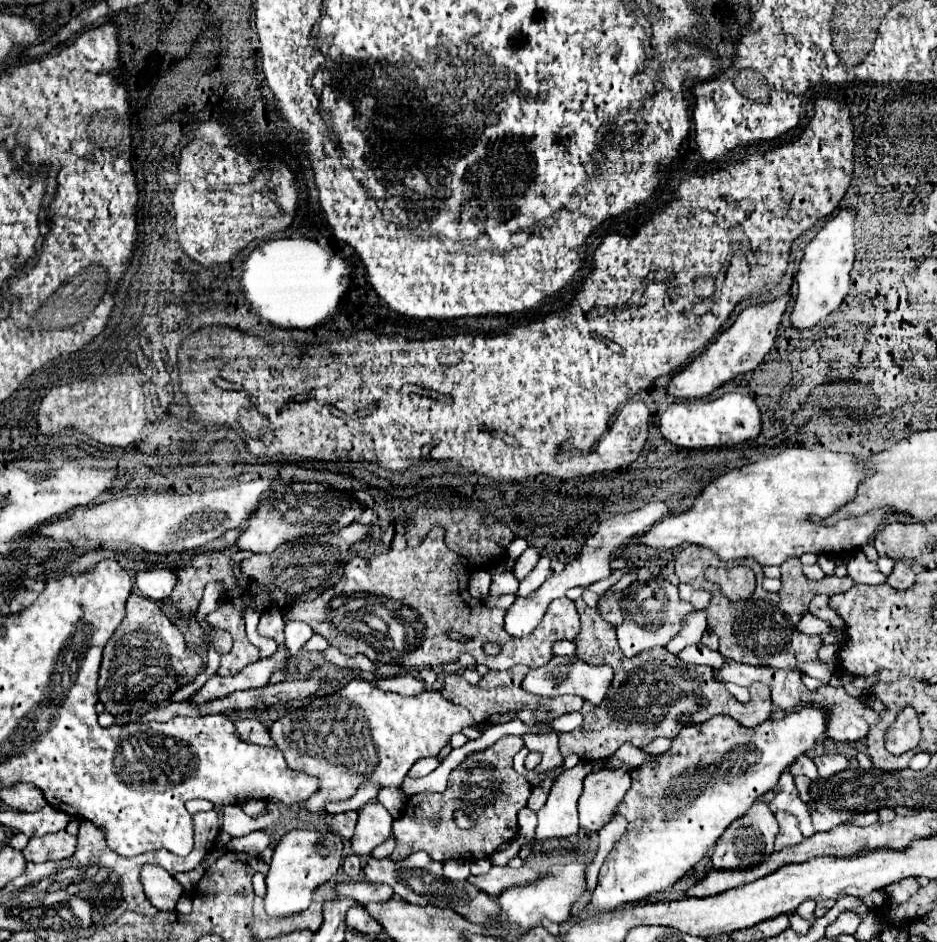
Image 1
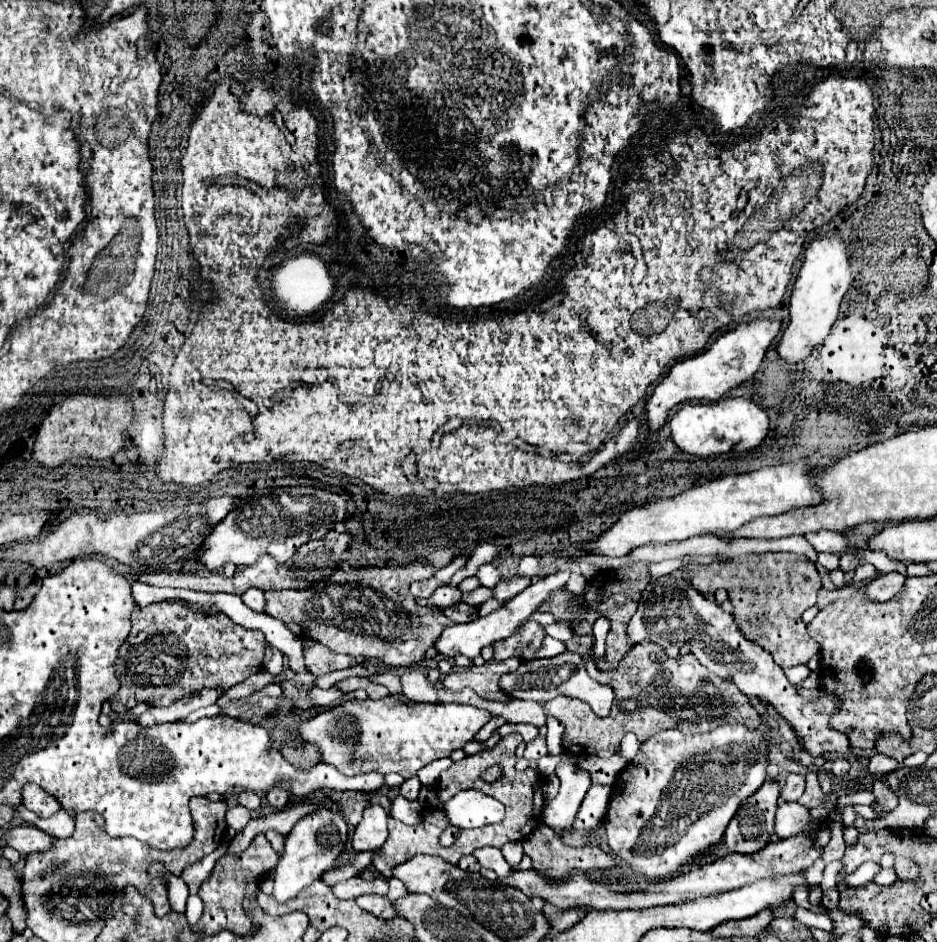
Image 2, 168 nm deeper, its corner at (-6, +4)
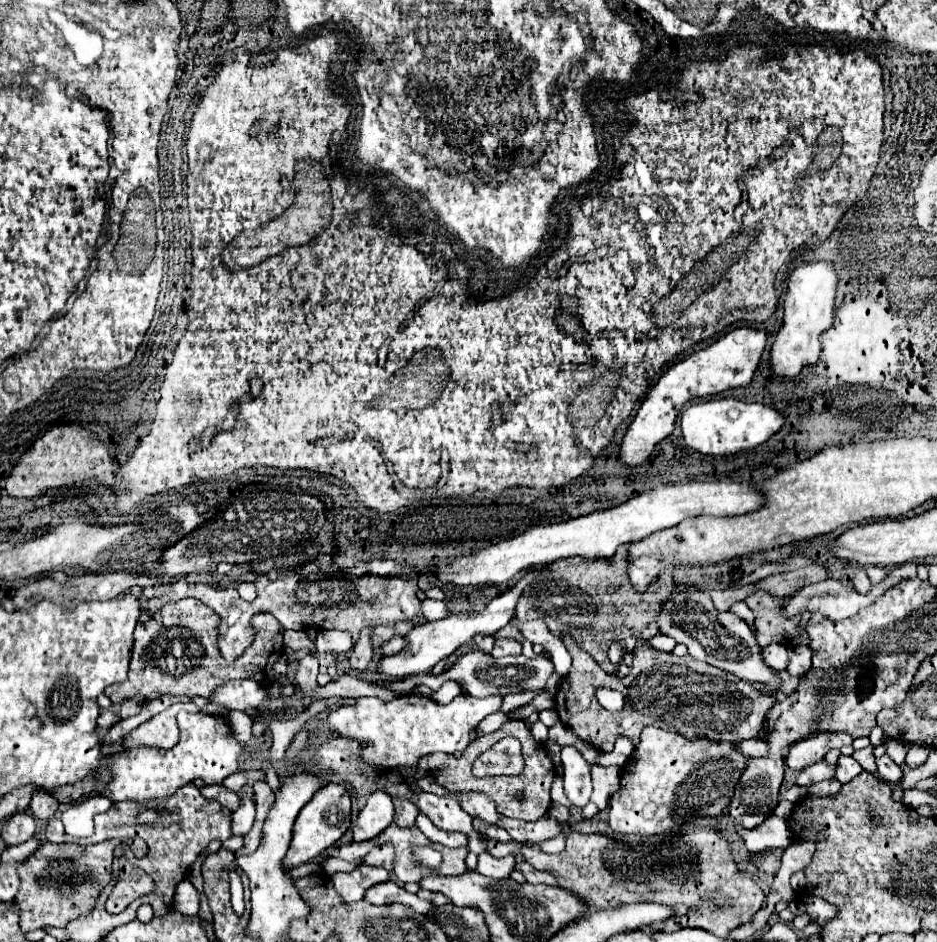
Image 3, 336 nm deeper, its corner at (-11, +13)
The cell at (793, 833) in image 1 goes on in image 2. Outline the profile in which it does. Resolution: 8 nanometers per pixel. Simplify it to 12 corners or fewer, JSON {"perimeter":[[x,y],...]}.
{"perimeter":[[798,802],[778,806],[776,834],[802,834],[810,814]]}

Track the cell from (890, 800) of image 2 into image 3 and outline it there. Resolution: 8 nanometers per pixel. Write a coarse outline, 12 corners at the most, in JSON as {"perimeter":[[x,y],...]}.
{"perimeter":[[887,755],[877,759],[879,777],[897,785],[901,767]]}

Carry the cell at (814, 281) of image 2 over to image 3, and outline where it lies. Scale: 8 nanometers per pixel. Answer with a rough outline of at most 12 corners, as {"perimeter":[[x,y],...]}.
{"perimeter":[[831,263],[797,267],[787,283],[771,371],[817,363],[833,323]]}

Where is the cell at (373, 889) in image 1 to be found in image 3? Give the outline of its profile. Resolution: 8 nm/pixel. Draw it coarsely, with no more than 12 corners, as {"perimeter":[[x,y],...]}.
{"perimeter":[[357,865],[351,873],[333,873],[331,883],[345,901],[363,899],[365,891],[389,873]]}

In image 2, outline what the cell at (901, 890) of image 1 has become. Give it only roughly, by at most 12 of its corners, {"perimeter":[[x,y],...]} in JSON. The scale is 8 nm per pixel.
{"perimeter":[[896,856],[898,878],[914,880],[920,872],[916,862]]}

